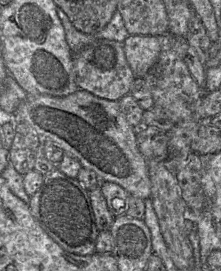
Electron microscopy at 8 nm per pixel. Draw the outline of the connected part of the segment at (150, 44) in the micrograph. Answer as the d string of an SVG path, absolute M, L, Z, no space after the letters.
M129 35L123 41L126 60L136 78L144 78L158 60L159 36Z

